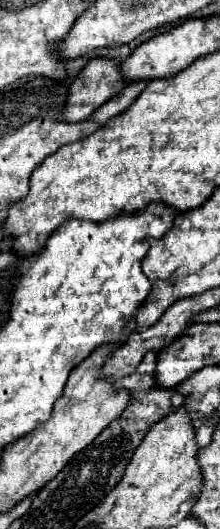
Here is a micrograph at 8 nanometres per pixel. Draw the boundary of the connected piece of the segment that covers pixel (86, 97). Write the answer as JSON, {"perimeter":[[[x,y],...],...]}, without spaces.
{"perimeter":[[[93,57],[69,87],[71,99],[67,99],[63,119],[69,123],[89,119],[95,109],[107,103],[123,87],[125,77],[121,65],[111,57]]]}

